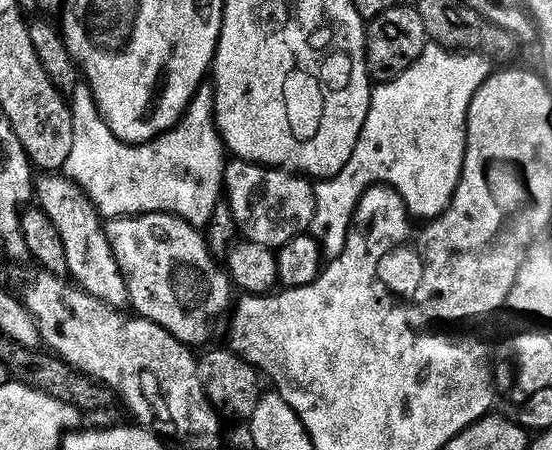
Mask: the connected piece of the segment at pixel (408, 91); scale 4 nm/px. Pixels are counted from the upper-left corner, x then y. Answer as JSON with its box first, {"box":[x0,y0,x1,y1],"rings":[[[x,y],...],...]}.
{"box":[311,44,494,259],"rings":[[[429,44],[419,60],[415,60],[415,64],[407,68],[407,72],[399,75],[394,82],[378,85],[370,93],[367,120],[355,144],[355,152],[351,152],[351,160],[347,160],[347,168],[343,168],[343,172],[339,172],[334,178],[318,181],[313,187],[315,216],[311,233],[320,244],[322,255],[326,259],[338,258],[343,252],[349,225],[357,211],[359,200],[372,186],[389,187],[404,202],[406,211],[414,219],[432,220],[441,217],[459,188],[465,159],[465,120],[469,115],[471,100],[475,100],[475,92],[483,88],[483,84],[494,72],[494,63],[488,58]]]}

